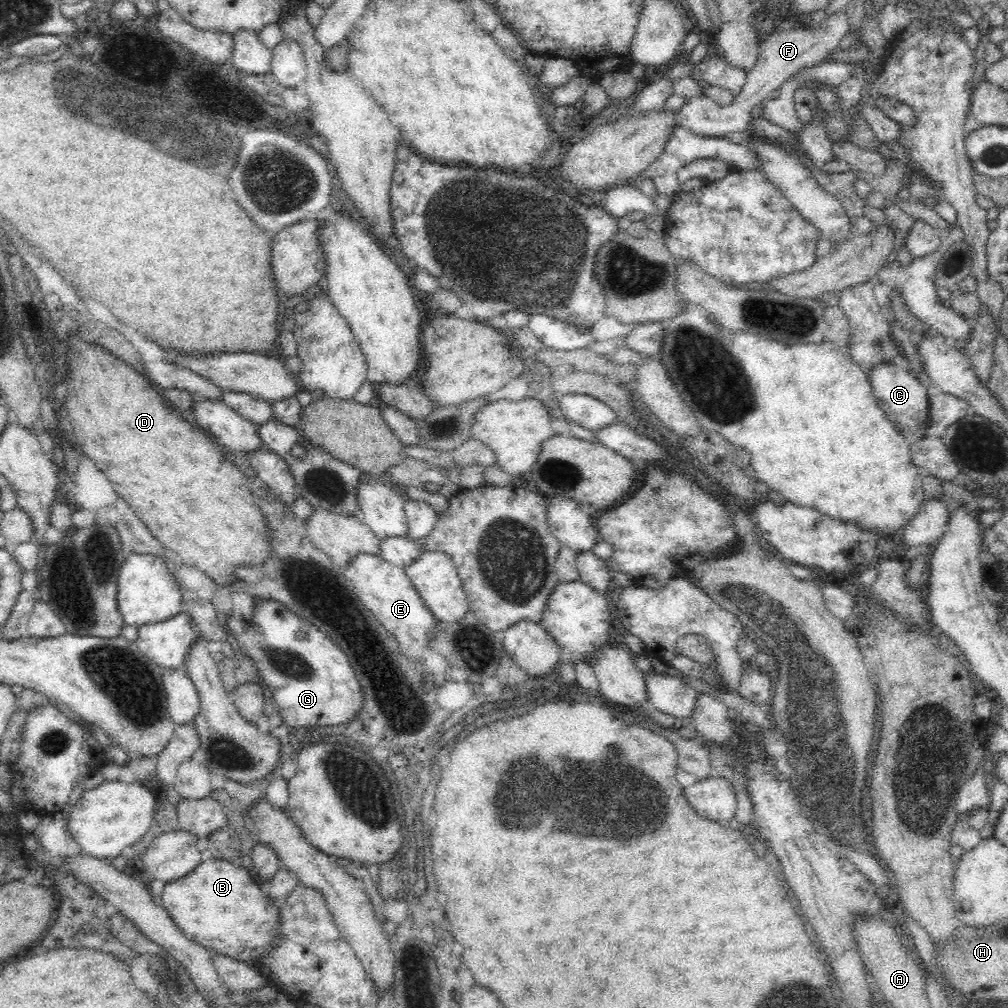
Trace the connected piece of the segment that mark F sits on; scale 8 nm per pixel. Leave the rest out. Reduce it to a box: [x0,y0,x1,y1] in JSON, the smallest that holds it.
[676,10,850,137]

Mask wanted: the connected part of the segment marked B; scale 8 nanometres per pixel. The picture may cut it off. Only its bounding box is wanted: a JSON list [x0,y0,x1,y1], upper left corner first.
[162,860,279,960]

